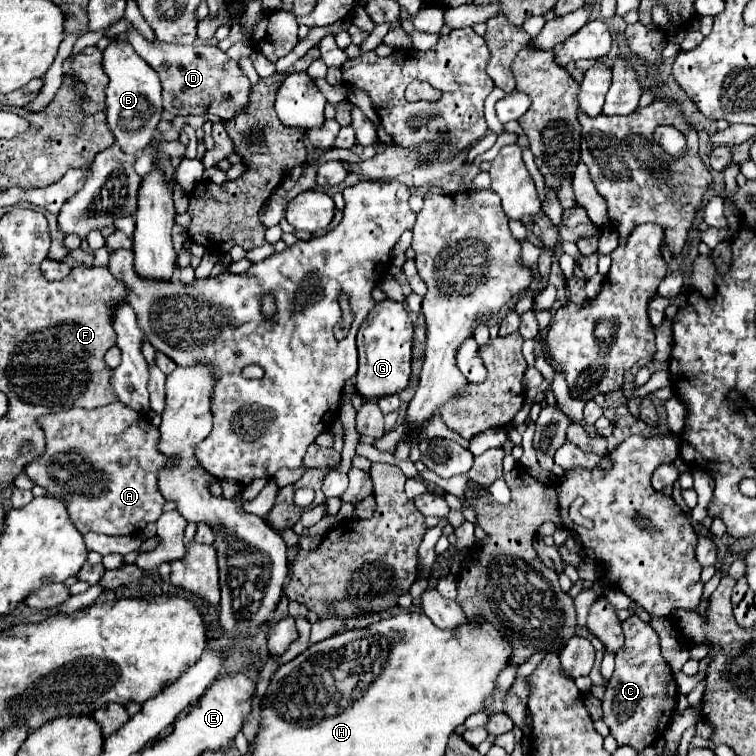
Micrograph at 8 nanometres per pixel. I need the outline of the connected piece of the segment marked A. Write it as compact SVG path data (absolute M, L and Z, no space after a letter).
M115 401L91 411L69 409L43 415L37 419L37 423L45 431L47 449L37 461L25 467L25 473L33 483L45 487L51 497L67 505L69 519L81 535L89 531L103 535L141 533L147 523L155 523L161 517L165 497L161 497L157 483L161 469L169 465L169 457L157 449L159 429L153 427L145 415L121 405L121 401Z

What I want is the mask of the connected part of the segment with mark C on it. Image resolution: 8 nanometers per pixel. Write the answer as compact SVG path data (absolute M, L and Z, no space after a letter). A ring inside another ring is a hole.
M629 617L623 621L623 635L625 645L615 653L615 671L605 687L603 715L619 745L629 745L637 753L643 753L663 737L673 717L677 683L661 655L659 635L649 623L641 621L639 617Z

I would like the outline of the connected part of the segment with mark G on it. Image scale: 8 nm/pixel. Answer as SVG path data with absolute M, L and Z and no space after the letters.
M385 299L375 305L375 309L367 315L367 319L363 323L369 323L369 325L361 327L361 331L357 333L357 349L359 349L359 369L355 375L357 395L361 395L365 401L377 401L387 395L403 393L409 387L409 379L411 379L411 355L413 355L413 343L415 343L413 323L407 317L403 303Z

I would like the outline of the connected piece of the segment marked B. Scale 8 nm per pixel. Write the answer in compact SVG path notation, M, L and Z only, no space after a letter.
M115 41L103 51L103 69L109 75L109 85L105 89L107 103L107 125L111 135L123 153L135 155L145 149L161 121L161 85L153 67L149 67L129 43Z

